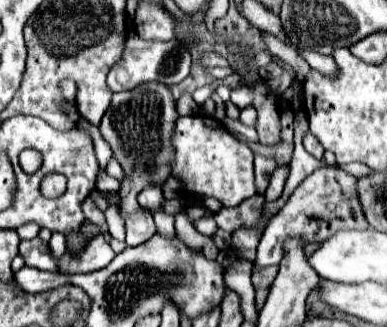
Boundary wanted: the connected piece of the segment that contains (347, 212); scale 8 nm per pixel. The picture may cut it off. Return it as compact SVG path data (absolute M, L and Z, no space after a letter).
M323 165L293 191L285 207L269 221L259 247L257 247L257 259L255 263L259 267L267 267L273 263L279 263L283 257L283 243L289 239L289 235L301 235L305 241L325 241L329 235L341 231L341 229L371 229L367 225L359 195L357 195L357 177L345 173L339 167L327 167Z

